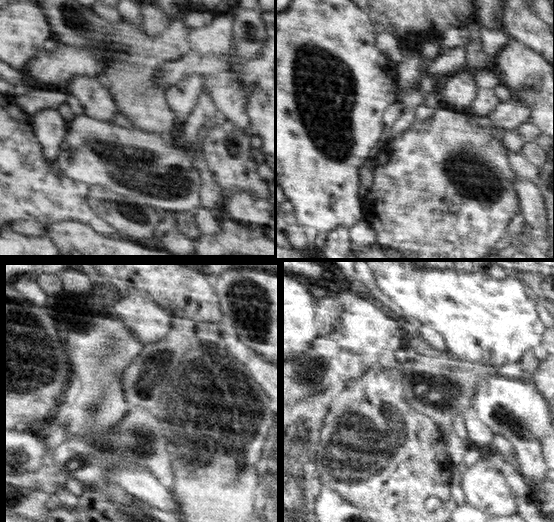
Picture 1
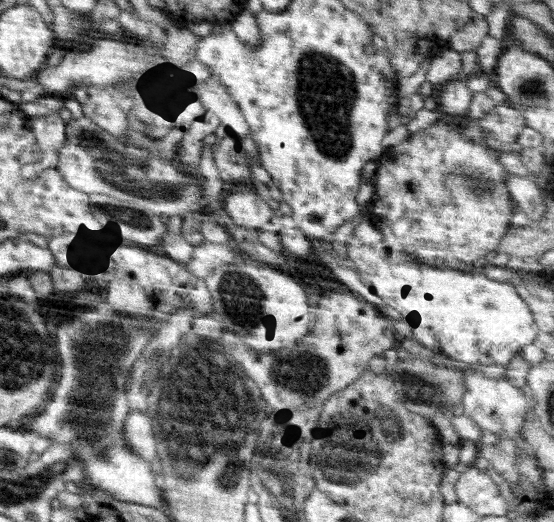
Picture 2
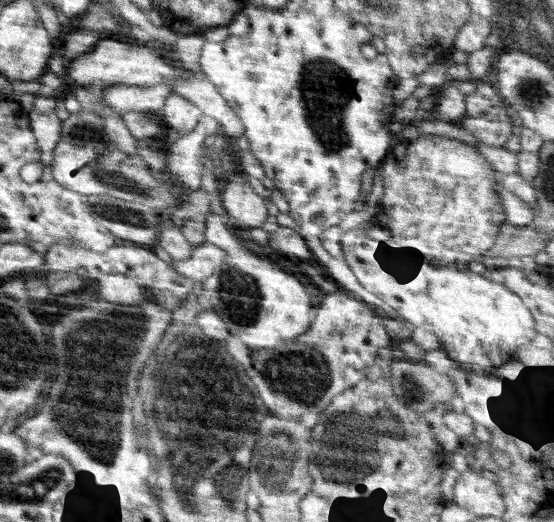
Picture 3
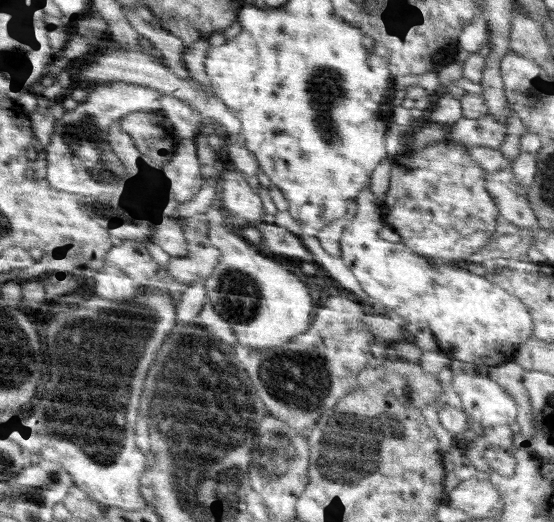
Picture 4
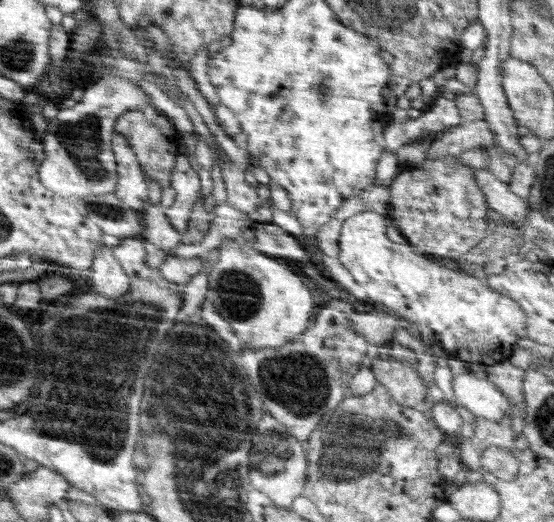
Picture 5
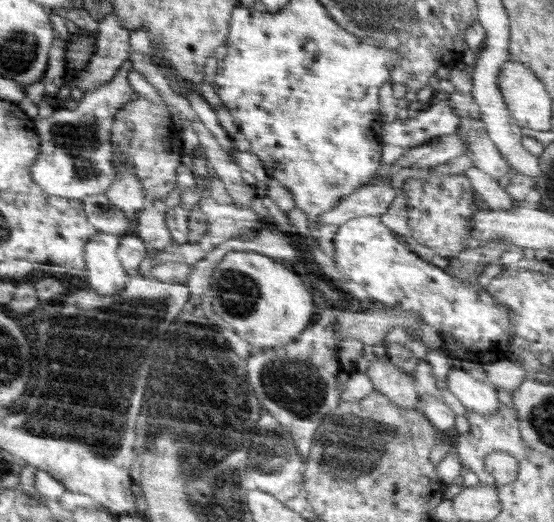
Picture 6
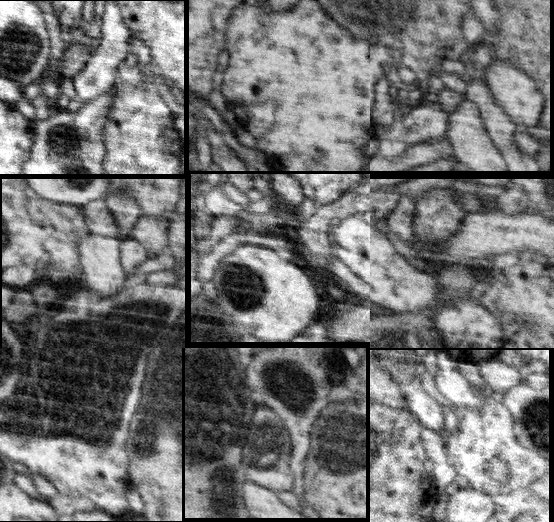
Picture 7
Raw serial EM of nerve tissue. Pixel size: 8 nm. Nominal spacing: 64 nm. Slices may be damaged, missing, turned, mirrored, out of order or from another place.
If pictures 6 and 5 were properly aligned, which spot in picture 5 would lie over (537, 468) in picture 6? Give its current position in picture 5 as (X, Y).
(537, 468)

